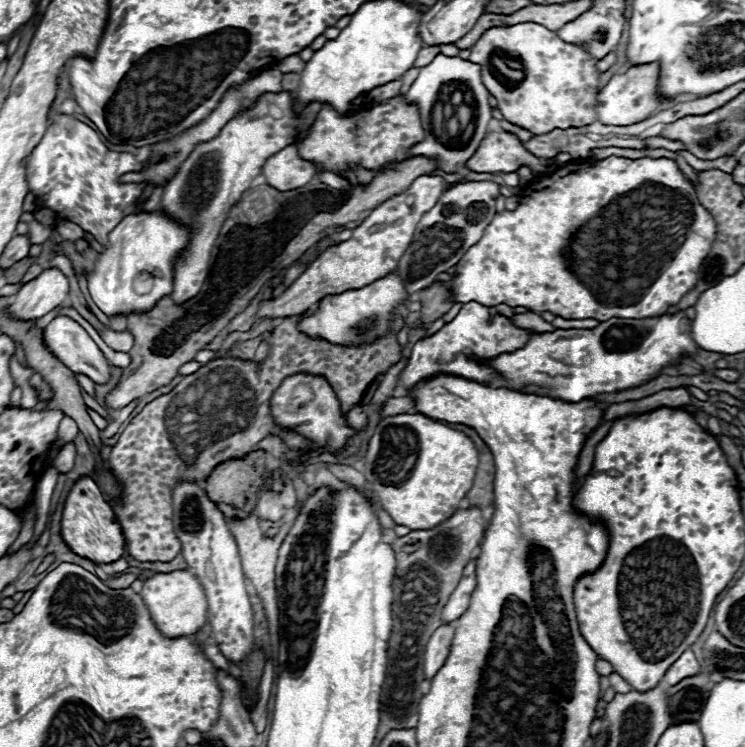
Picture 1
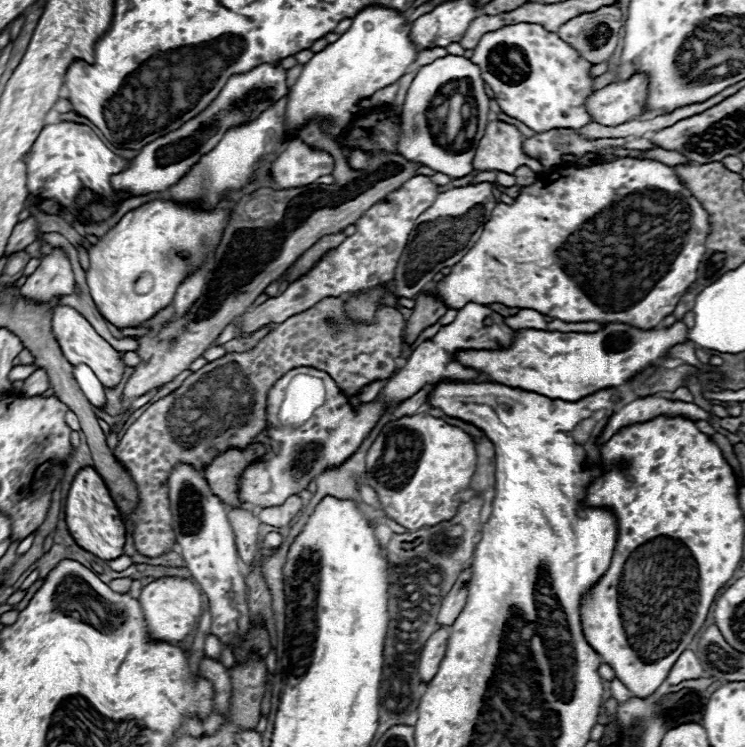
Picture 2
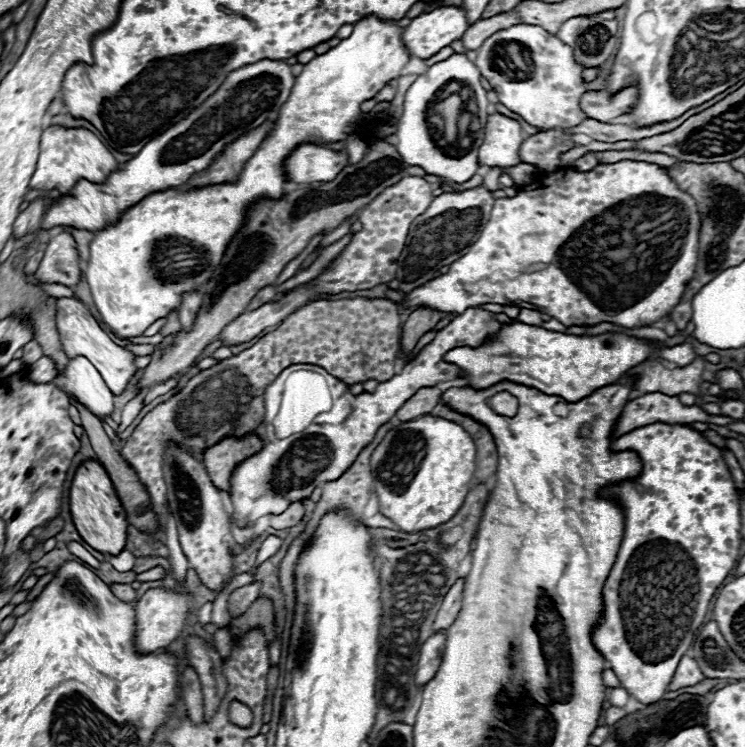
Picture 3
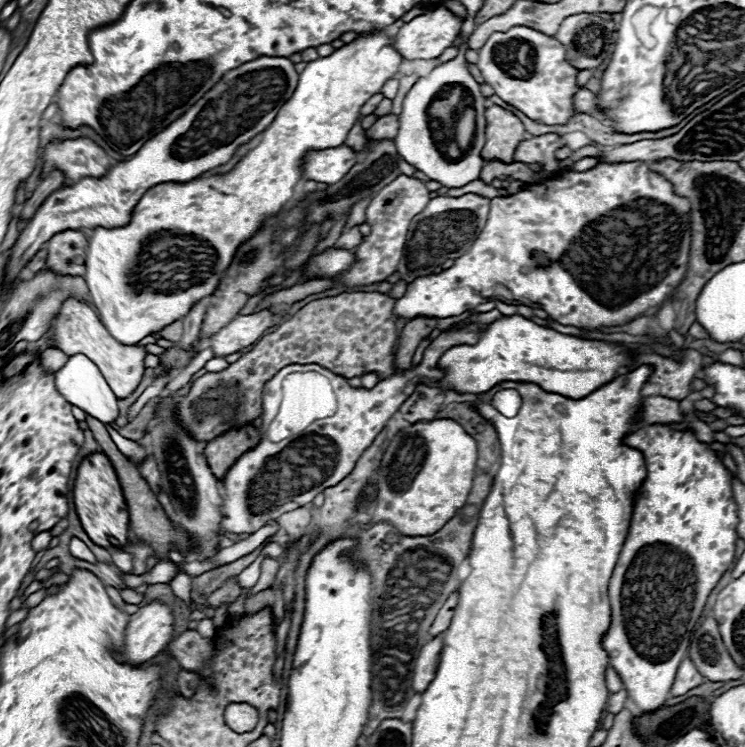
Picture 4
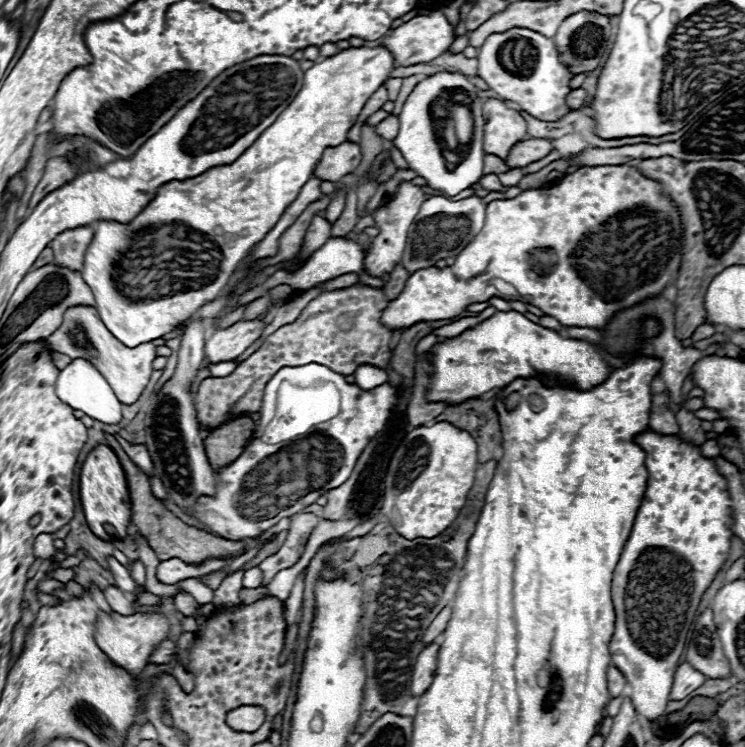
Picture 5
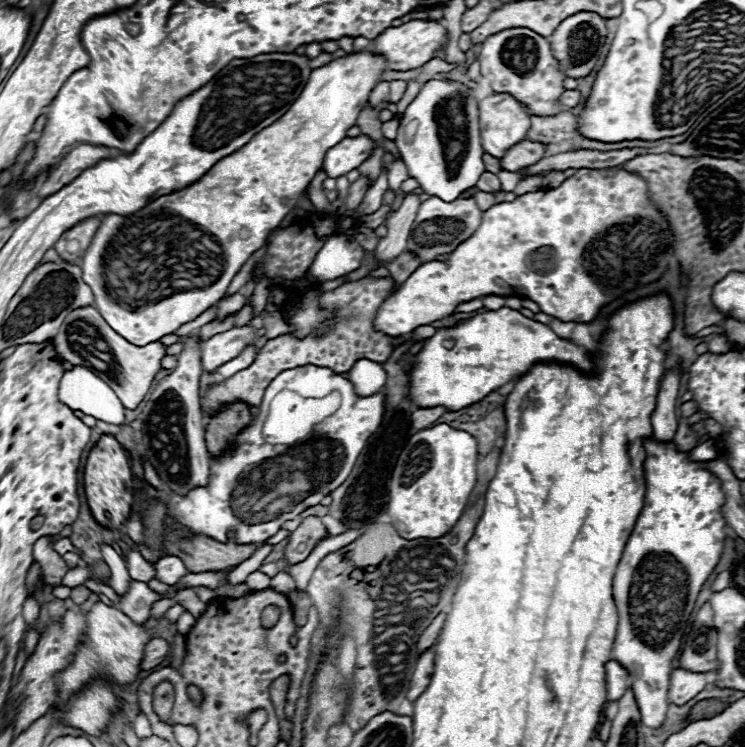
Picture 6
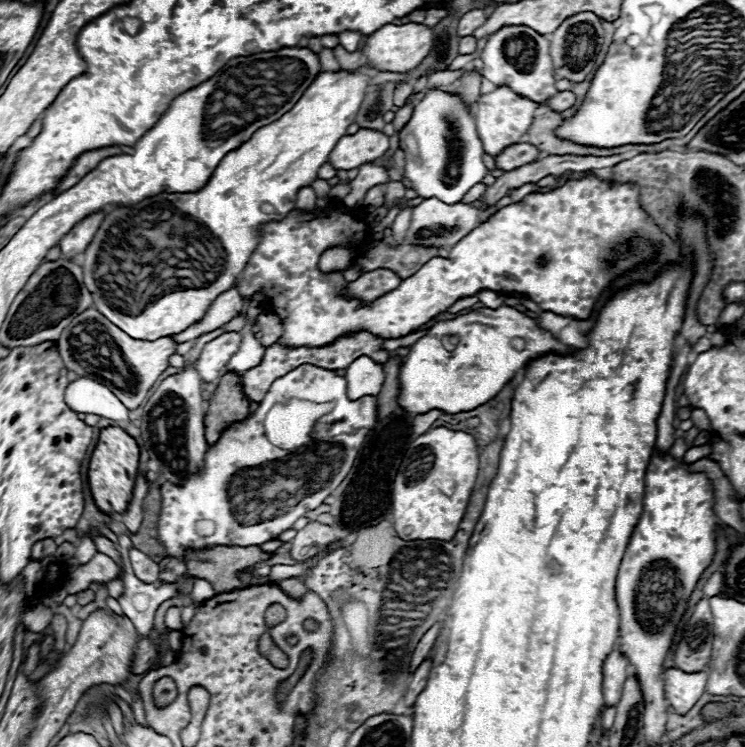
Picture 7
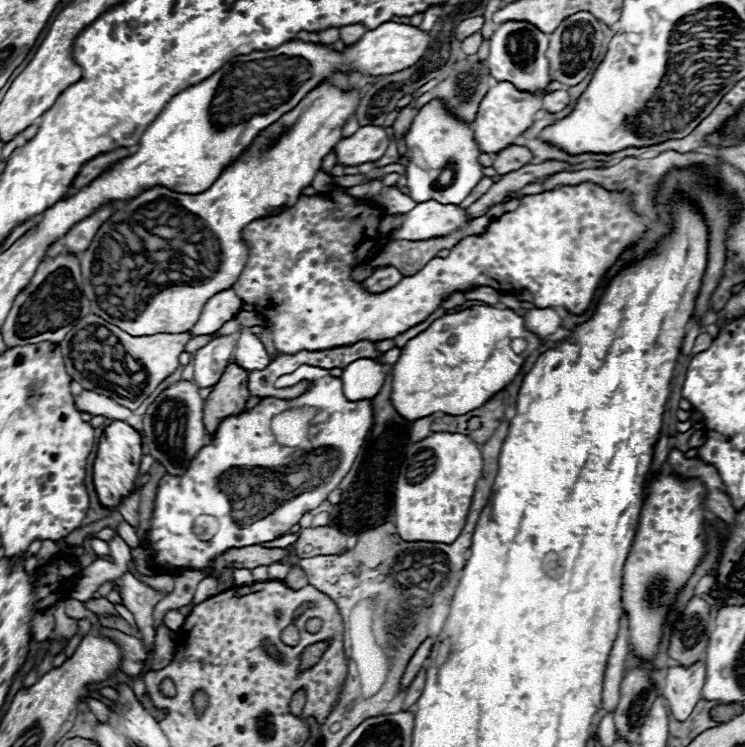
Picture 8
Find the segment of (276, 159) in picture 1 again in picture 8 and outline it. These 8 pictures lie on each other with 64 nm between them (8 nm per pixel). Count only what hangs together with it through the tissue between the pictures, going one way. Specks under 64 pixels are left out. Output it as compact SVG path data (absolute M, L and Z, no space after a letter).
M360 126L356 134L342 138L336 146L336 160L340 166L358 166L376 162L388 148L388 134L382 126Z

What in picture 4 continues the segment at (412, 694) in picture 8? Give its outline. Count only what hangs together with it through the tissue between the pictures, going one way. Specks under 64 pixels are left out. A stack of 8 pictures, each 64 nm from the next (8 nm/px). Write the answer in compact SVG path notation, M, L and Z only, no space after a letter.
M436 636L432 640L428 640L416 660L416 668L414 668L414 690L422 692L426 690L426 686L434 680L436 668L438 668L438 658L440 658L440 650L442 650L442 636Z

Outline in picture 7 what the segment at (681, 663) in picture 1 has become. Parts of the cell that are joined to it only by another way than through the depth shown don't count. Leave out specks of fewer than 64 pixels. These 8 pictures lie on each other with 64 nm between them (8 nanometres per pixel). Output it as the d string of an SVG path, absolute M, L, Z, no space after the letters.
M678 668L666 670L666 700L676 712L688 712L706 688L708 672L682 672Z

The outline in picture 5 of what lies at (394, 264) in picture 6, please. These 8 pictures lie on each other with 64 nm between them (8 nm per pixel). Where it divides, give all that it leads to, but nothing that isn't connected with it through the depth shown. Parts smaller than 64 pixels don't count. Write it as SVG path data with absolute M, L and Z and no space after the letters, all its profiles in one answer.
M398 264L398 266L394 268L394 272L390 274L388 284L386 284L386 298L388 298L388 300L394 300L394 298L404 290L406 280L408 280L408 274L406 274L406 270L402 268L402 264Z

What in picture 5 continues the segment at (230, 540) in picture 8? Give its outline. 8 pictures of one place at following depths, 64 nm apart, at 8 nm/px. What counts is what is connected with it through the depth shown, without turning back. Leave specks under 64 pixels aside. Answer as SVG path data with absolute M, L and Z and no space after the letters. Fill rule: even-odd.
M322 364L280 368L264 388L260 424L254 434L254 440L232 464L224 466L218 472L216 498L204 496L198 500L198 522L226 540L256 538L266 528L278 524L280 518L288 518L300 512L302 508L314 504L316 498L320 498L332 488L338 488L350 478L362 450L386 426L394 406L400 402L400 394L402 390L394 388L390 382L380 384L372 390L360 390L356 384L348 384L342 374L336 374ZM294 378L322 378L326 382L332 382L340 392L340 412L334 418L316 424L312 428L312 434L302 440L264 444L260 436L262 428L268 424L268 412L274 412L276 408L278 386L284 380L294 382Z

